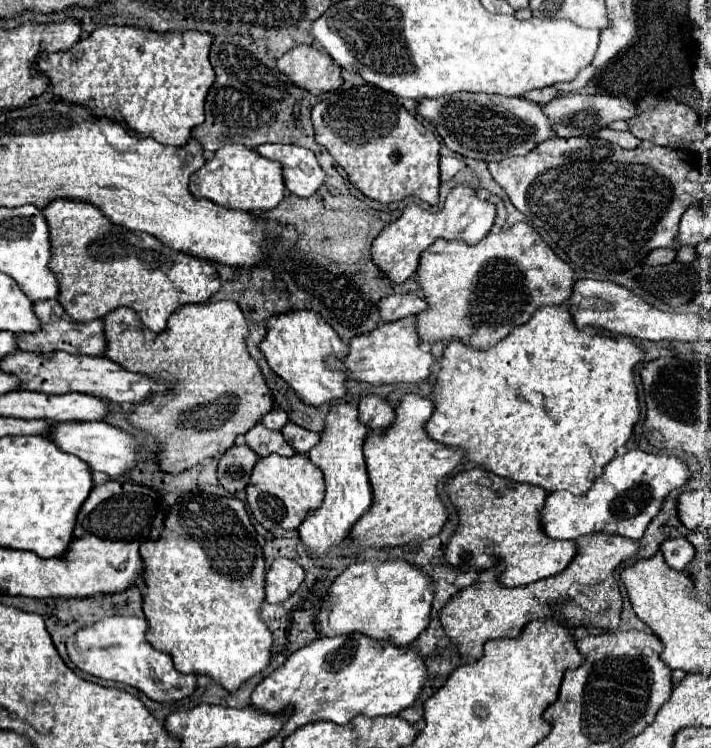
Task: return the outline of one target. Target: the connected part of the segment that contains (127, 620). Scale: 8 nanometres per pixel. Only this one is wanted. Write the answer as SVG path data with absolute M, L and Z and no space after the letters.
M105 617L91 627L79 629L67 639L69 659L89 675L99 679L119 681L131 685L145 693L153 701L179 701L189 697L197 687L197 675L183 675L173 667L173 659L157 649L145 639L147 621L139 617Z

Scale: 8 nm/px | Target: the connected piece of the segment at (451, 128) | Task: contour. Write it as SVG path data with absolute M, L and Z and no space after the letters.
M455 93L449 97L437 97L417 103L417 113L429 121L445 145L471 159L481 161L503 161L507 157L525 155L535 145L553 137L549 119L545 117L539 103L527 101L523 97L505 95L485 95L485 93Z

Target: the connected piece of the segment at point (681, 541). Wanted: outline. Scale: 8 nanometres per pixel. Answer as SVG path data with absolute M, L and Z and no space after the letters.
M685 537L663 541L661 551L665 555L667 565L677 571L685 571L687 569L685 565L689 565L695 559L695 547Z

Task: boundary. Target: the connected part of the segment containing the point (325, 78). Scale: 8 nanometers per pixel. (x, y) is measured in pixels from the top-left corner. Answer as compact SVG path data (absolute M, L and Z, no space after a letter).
M311 45L295 47L293 51L285 53L277 65L281 67L281 73L293 81L293 85L313 95L337 91L343 85L341 67L327 57L327 53Z

